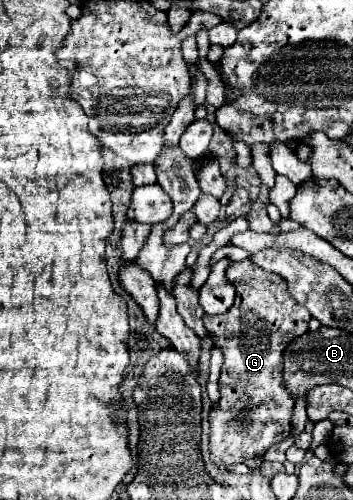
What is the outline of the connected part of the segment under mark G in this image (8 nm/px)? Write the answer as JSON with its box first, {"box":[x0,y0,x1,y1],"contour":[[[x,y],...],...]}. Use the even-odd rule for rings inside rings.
{"box":[204,260,310,468],"contour":[[[250,260],[232,262],[226,270],[228,282],[236,288],[234,306],[222,316],[204,316],[204,326],[212,336],[214,344],[224,354],[222,374],[220,374],[220,402],[210,412],[210,450],[212,460],[220,464],[220,468],[230,468],[230,464],[244,462],[248,458],[264,456],[264,452],[290,436],[292,424],[290,416],[294,410],[294,400],[288,396],[282,386],[282,350],[286,344],[308,332],[310,312],[296,304],[294,298],[286,290],[286,280],[274,272],[266,272]]]}

